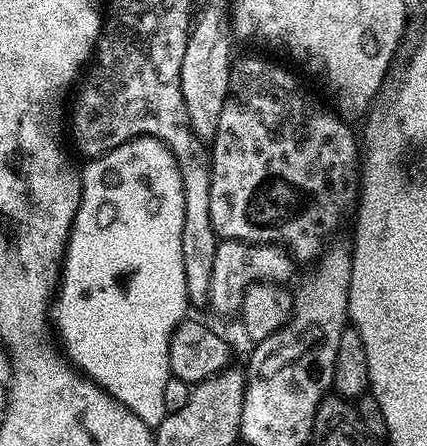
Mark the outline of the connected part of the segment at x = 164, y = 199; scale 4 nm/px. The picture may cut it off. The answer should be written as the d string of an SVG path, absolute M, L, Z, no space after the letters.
M134 138L132 142L126 142L124 146L118 146L115 150L108 150L106 154L92 157L84 166L87 167L81 170L83 199L79 201L79 211L71 226L71 237L67 240L67 248L63 256L61 281L57 286L59 303L55 306L55 322L59 325L59 334L63 337L64 348L67 349L68 356L66 355L66 357L72 363L75 361L74 365L92 383L102 388L112 398L118 399L120 405L126 406L145 425L158 428L162 426L163 419L168 415L165 408L165 384L173 377L169 364L171 336L180 322L184 321L186 314L183 313L186 312L187 306L189 307L189 295L186 292L185 284L185 264L181 252L185 196L183 195L179 161L172 156L170 148L164 142L159 142L156 138Z

